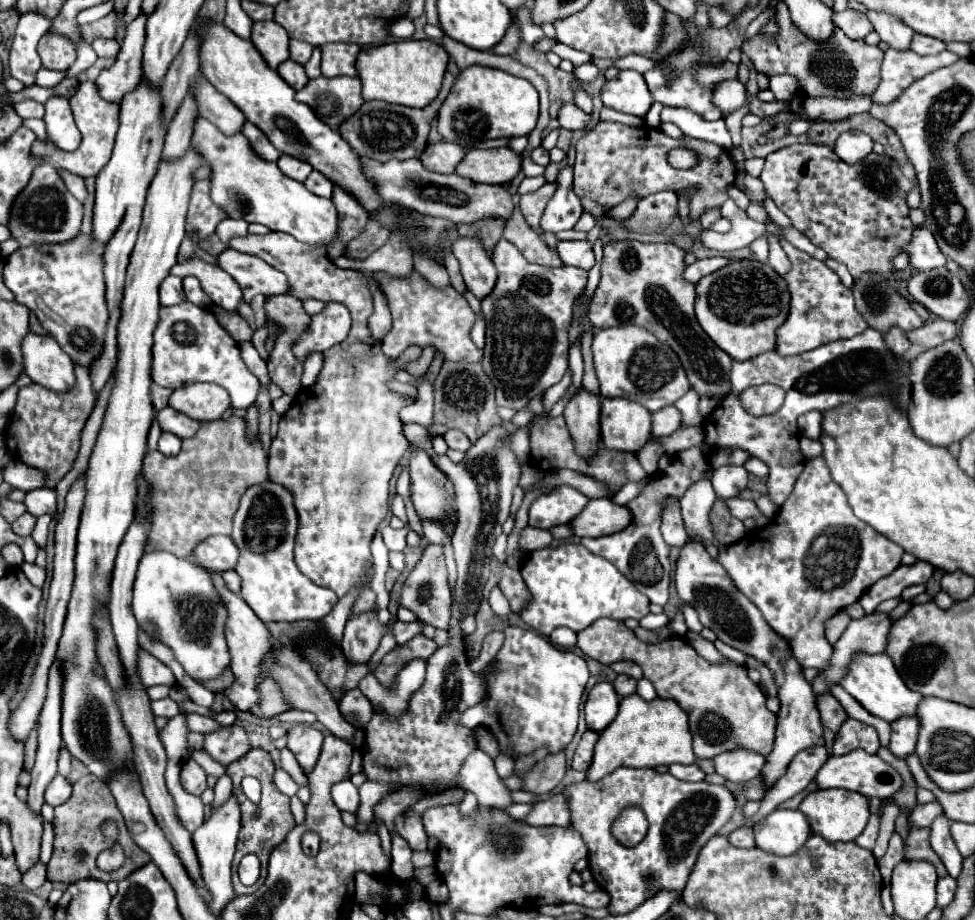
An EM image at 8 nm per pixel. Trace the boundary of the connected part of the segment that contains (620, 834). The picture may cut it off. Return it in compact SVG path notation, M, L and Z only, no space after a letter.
M626 806L612 824L612 836L620 844L640 844L646 836L646 830L648 820L644 818L644 812L638 806Z

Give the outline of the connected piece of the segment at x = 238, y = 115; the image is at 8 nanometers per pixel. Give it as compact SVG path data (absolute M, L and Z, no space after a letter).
M200 78L194 82L194 94L198 102L198 110L202 118L208 118L222 134L234 136L242 130L246 116L242 114L240 108L236 108L224 94L220 94L208 80Z

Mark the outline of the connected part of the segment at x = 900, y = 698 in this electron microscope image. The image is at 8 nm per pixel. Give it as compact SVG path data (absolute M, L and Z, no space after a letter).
M856 654L856 658L852 658L850 666L848 666L848 674L840 680L840 686L852 694L870 714L886 720L886 722L894 722L896 718L908 716L908 714L916 714L916 706L922 700L922 696L918 692L912 692L902 678L898 676L892 658L888 658L888 654Z

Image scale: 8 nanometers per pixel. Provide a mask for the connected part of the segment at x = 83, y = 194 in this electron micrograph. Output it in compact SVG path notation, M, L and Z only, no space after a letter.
M62 172L62 178L68 186L68 190L84 204L84 200L88 198L88 190L86 190L86 184L84 184L84 178L80 176L74 176L74 174L68 174L68 172Z

